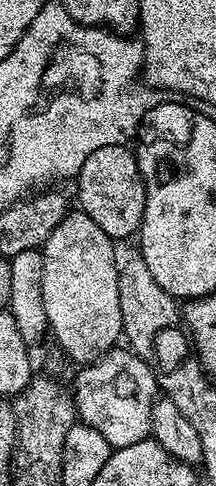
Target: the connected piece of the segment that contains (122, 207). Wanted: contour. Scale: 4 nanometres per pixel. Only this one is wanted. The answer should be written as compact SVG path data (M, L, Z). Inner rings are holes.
M128 144L102 146L102 150L94 150L94 154L82 162L82 170L75 176L74 184L76 196L80 199L79 211L94 218L95 224L113 242L120 242L127 236L135 237L139 233L146 206L146 190L135 151Z

